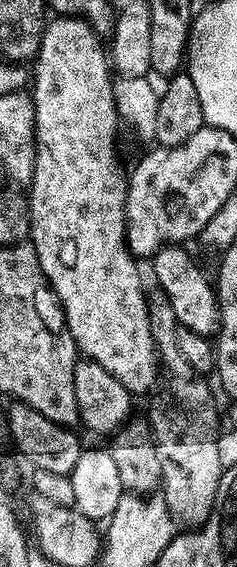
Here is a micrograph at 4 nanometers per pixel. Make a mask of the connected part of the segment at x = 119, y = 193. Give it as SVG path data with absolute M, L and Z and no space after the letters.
M56 16L51 21L46 22L43 30L43 38L39 44L39 51L33 58L35 73L33 69L33 80L29 85L31 101L35 104L35 143L36 143L36 165L33 167L33 175L29 184L29 244L37 251L37 259L41 263L41 271L47 277L47 282L51 285L51 290L59 299L59 304L63 306L63 316L67 319L67 330L75 340L76 350L84 358L96 361L121 387L125 387L133 395L139 393L150 394L156 388L161 377L161 366L159 363L159 353L155 350L153 335L149 331L149 315L147 314L147 298L145 288L139 282L139 269L136 258L131 256L131 251L127 247L127 178L126 172L119 170L119 165L115 162L115 136L121 130L119 112L115 106L115 87L113 84L113 66L109 60L108 50L105 48L101 37L95 33L88 21L79 16Z

